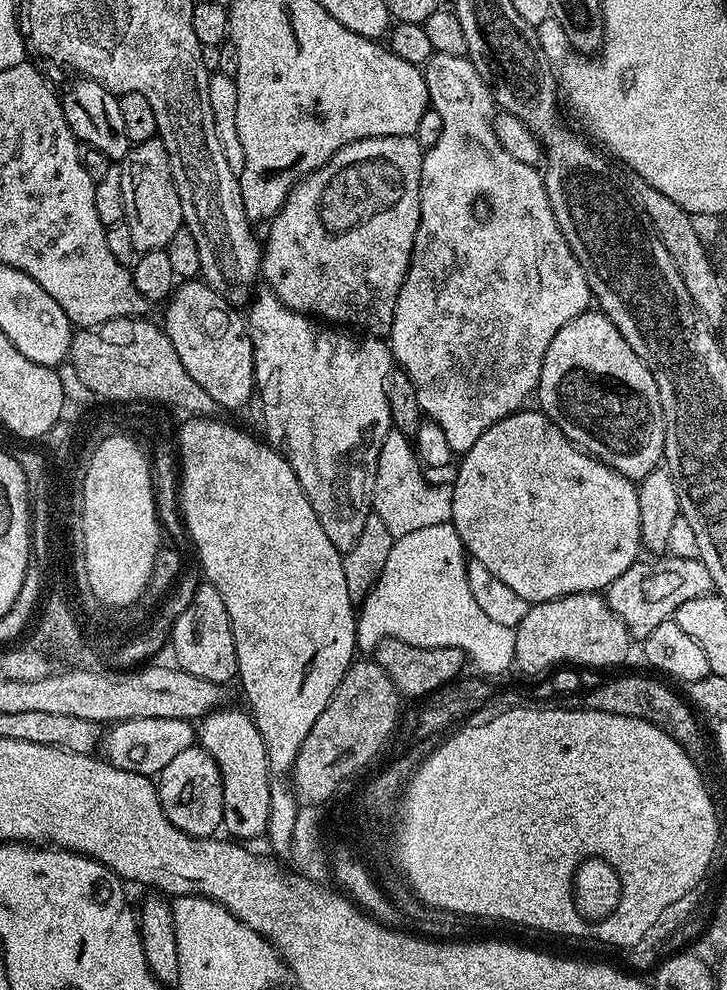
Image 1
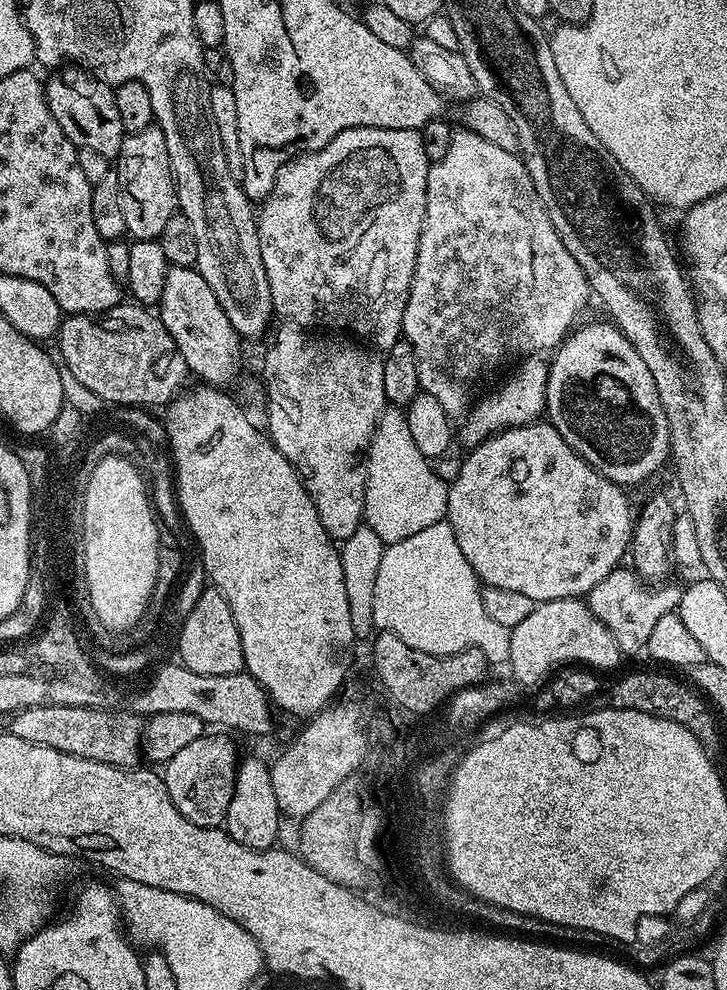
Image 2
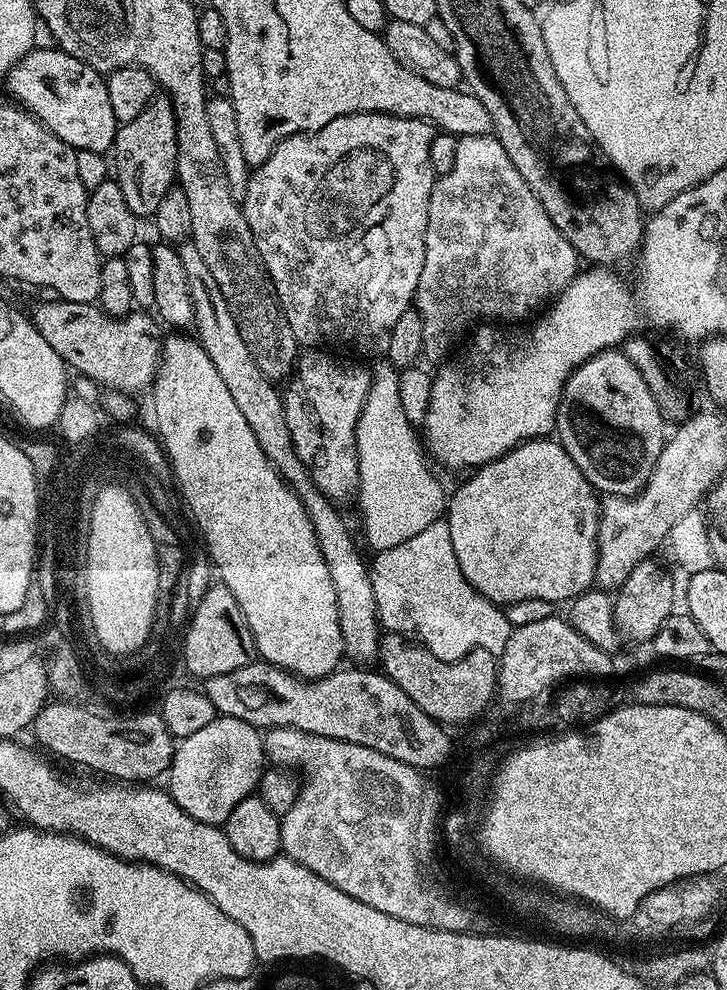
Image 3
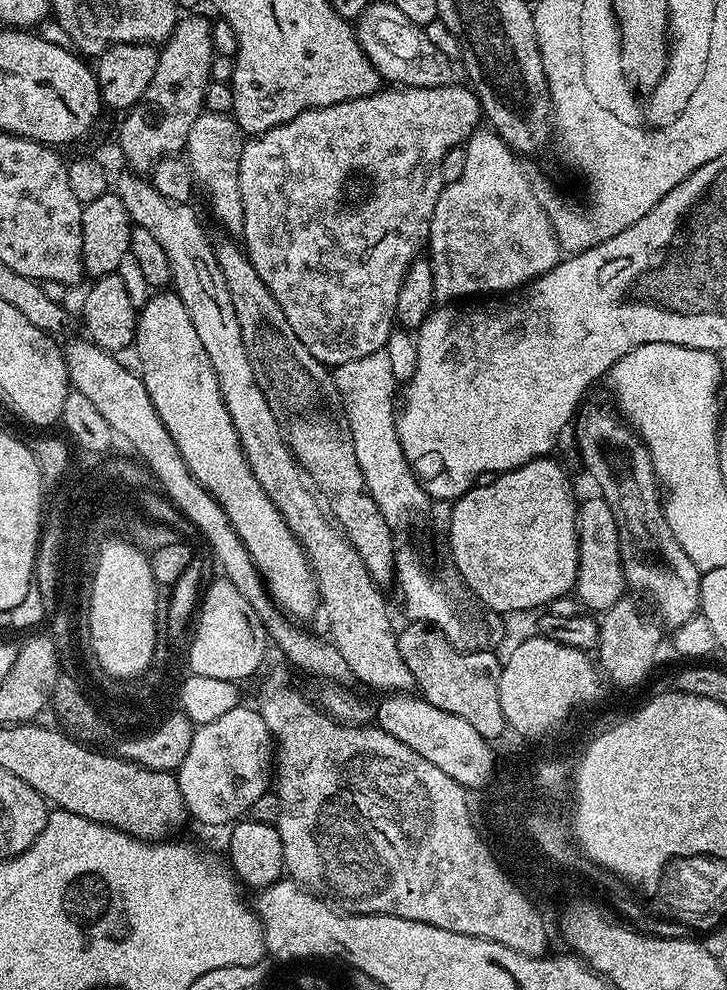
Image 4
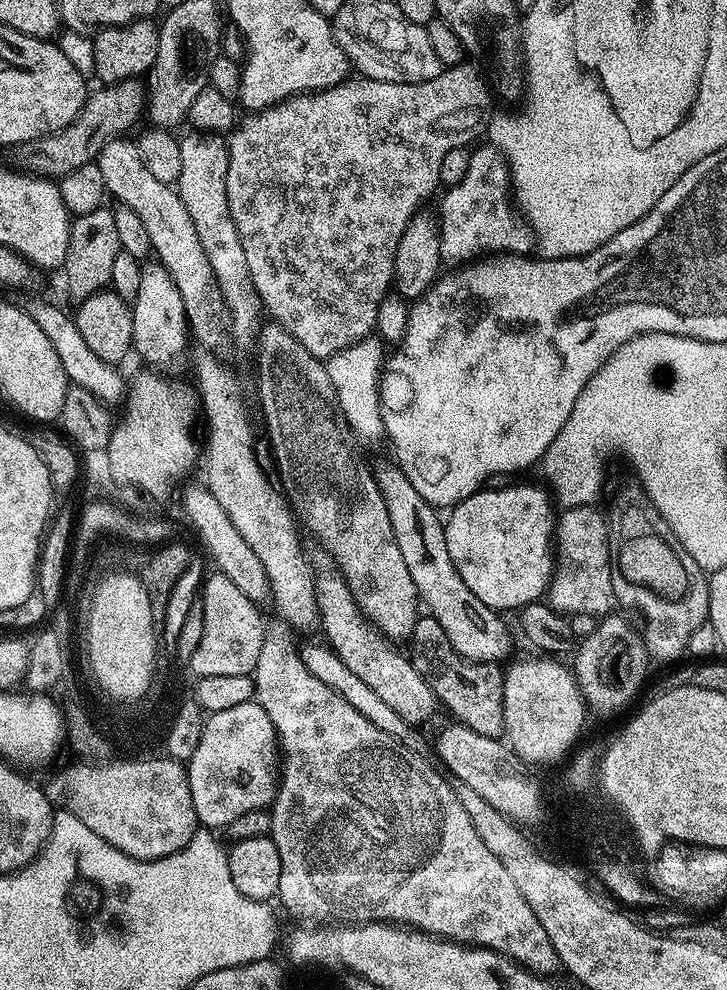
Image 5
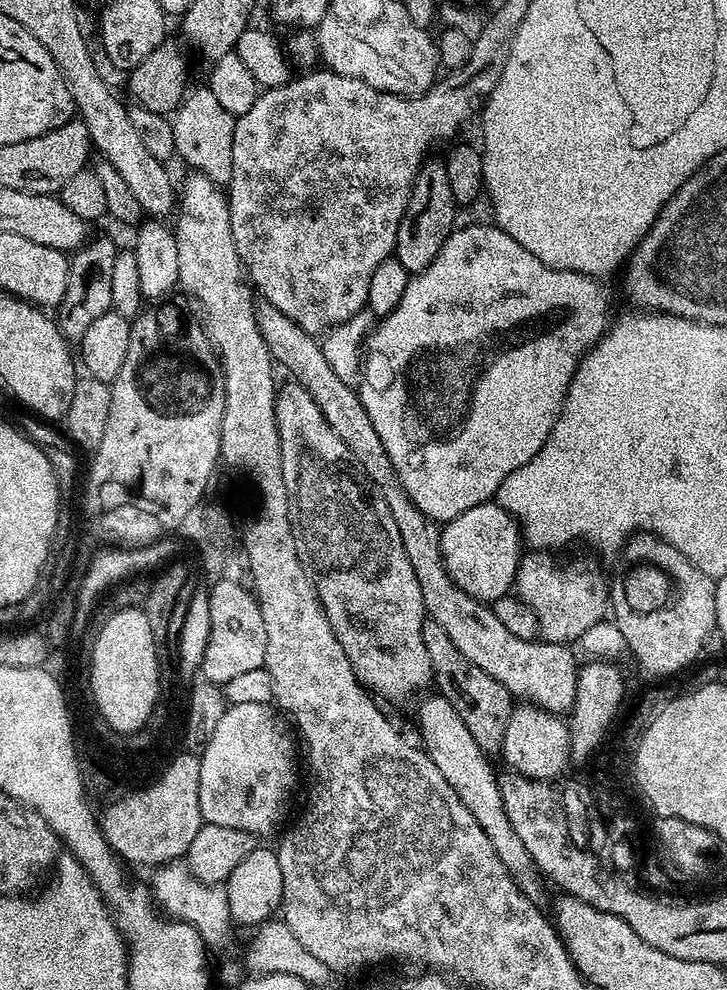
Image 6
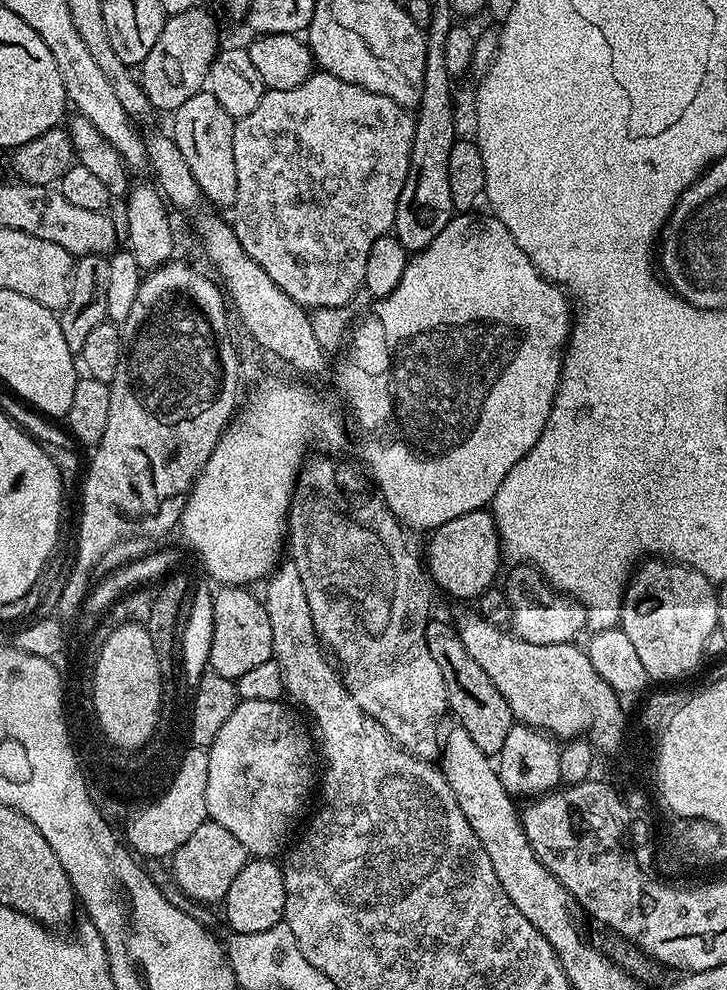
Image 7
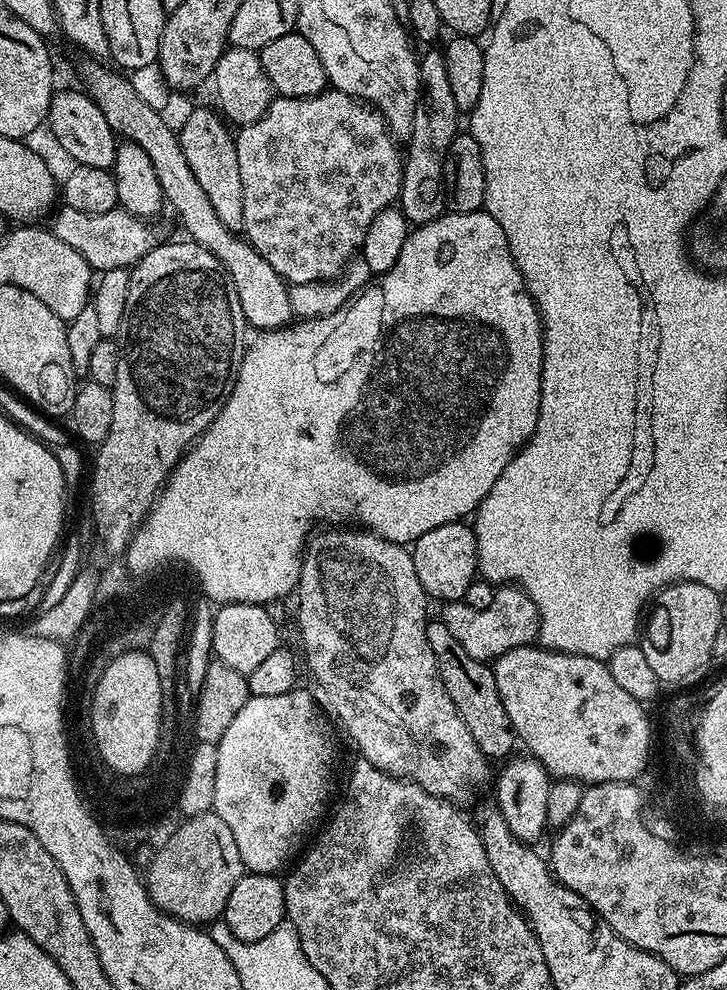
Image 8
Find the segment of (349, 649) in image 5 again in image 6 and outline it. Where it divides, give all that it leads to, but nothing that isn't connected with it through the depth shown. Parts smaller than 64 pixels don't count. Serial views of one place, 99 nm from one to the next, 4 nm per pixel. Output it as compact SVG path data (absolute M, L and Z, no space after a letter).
M425 695L423 697L425 700L420 704L421 741L419 740L419 743L434 762L434 766L438 766L442 778L450 782L462 806L466 806L466 810L474 814L474 822L478 822L486 838L490 838L490 846L494 846L502 866L512 876L521 894L533 902L539 901L542 877L536 865L533 864L526 846L522 846L522 838L518 838L514 826L510 826L510 818L506 818L506 810L500 793L500 781L497 773L492 773L492 764L488 761L491 759L480 749L478 742L474 742L470 730L466 730L466 722L458 718L458 710L454 710L454 706L450 706L450 702L446 702L444 696L431 695Z

